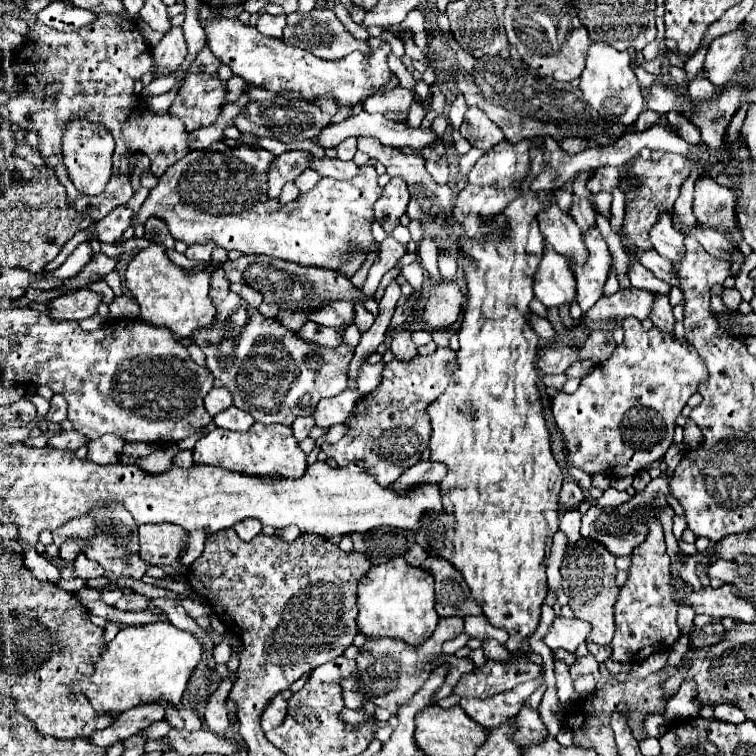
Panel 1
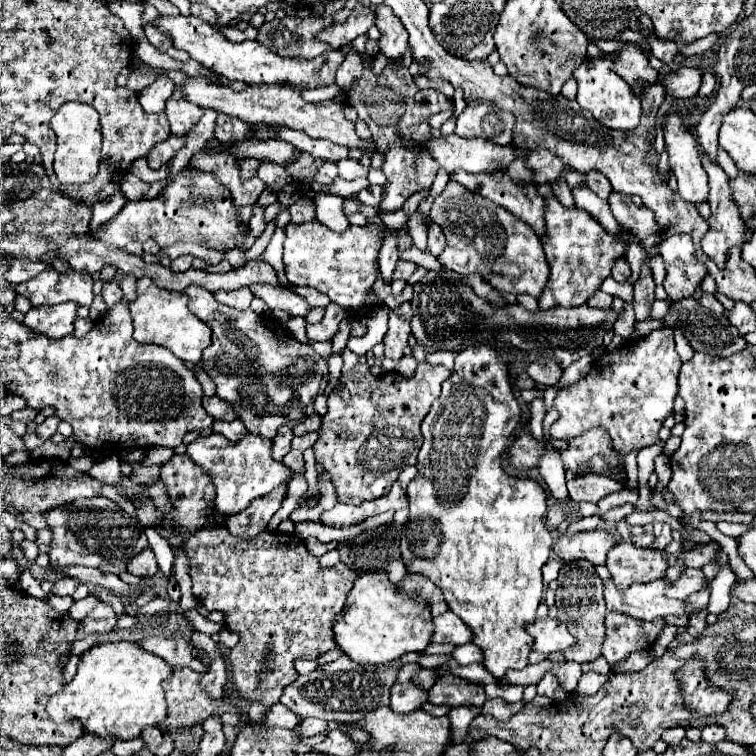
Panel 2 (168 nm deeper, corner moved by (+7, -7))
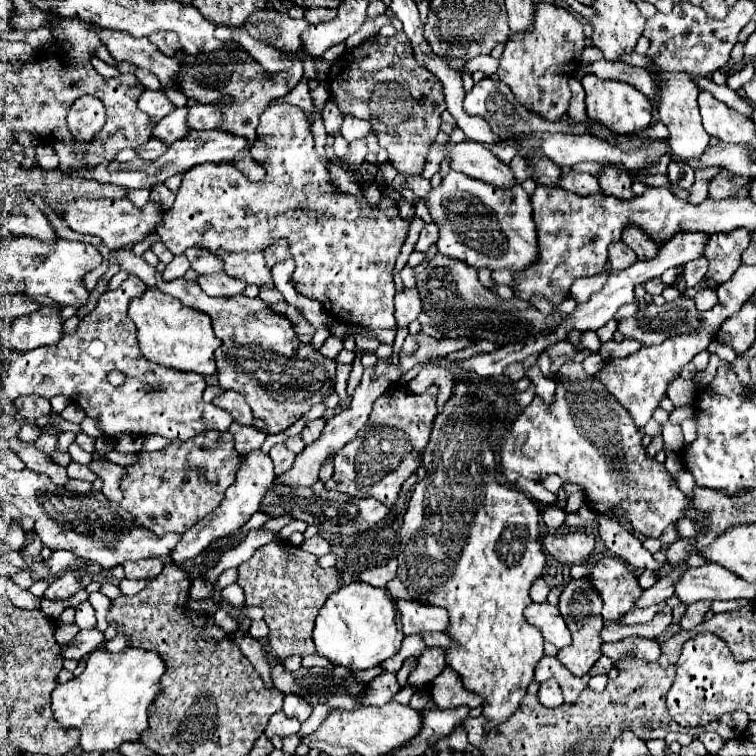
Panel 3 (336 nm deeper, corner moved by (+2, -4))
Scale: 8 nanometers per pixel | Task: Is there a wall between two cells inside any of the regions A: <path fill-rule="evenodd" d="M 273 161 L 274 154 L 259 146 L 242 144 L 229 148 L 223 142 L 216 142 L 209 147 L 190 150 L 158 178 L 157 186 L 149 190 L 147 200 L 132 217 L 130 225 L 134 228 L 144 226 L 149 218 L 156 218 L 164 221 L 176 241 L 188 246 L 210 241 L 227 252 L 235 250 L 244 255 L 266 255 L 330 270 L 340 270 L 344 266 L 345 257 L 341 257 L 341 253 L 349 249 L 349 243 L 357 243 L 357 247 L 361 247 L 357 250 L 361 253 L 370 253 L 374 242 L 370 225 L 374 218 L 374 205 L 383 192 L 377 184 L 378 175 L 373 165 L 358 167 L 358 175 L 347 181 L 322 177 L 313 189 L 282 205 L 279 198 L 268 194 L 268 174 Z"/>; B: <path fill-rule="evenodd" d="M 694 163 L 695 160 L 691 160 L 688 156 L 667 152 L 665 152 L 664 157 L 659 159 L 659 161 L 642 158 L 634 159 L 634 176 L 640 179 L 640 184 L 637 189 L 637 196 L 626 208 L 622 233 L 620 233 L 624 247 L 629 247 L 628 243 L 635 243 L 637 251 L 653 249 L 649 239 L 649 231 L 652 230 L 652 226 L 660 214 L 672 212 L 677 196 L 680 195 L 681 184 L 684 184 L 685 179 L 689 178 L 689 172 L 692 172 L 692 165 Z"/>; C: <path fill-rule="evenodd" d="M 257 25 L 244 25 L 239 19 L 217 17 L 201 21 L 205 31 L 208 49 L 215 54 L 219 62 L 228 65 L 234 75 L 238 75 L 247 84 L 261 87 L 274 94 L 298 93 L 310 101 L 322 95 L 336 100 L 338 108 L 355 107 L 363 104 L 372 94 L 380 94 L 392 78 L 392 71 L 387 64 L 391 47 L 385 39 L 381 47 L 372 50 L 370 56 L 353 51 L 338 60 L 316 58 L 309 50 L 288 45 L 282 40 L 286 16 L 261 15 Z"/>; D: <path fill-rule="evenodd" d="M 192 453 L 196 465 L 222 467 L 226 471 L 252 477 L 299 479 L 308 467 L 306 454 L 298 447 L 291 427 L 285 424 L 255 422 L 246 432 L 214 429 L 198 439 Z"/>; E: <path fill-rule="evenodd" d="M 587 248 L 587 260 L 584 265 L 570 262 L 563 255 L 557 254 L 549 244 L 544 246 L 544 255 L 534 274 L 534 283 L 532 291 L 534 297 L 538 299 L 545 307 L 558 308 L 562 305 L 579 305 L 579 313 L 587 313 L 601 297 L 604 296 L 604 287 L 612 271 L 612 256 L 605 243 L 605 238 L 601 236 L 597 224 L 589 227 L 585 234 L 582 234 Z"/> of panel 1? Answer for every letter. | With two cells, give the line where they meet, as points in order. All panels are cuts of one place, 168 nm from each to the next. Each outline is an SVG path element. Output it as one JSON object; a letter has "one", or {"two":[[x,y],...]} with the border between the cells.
{"A":"one","B":"one","C":{"two":[[256,26],[262,34],[281,39]]},"D":"one","E":{"two":[[570,262],[569,266],[575,280],[575,304]]}}

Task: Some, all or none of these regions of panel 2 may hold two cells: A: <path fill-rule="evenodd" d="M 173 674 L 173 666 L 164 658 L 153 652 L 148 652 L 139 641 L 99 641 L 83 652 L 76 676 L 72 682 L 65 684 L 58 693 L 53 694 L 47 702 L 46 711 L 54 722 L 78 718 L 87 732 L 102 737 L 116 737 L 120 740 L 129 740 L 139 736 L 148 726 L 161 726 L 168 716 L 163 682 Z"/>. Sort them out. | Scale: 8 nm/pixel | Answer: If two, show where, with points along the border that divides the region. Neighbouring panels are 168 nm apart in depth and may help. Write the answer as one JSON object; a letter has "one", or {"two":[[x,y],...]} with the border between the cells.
{"A":"one"}

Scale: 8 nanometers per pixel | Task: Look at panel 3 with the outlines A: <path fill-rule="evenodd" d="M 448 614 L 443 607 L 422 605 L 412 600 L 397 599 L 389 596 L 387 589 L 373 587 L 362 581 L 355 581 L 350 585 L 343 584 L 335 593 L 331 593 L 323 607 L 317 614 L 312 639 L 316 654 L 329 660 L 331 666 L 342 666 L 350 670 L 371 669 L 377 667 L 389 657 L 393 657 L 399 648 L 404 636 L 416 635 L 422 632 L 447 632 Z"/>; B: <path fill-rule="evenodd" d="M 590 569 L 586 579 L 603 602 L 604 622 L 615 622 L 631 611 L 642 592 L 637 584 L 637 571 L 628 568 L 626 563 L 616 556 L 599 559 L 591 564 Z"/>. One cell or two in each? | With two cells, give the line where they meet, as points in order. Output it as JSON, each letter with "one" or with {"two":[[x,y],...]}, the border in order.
{"A":{"two":[[395,600],[399,625],[404,635]]},"B":"one"}

